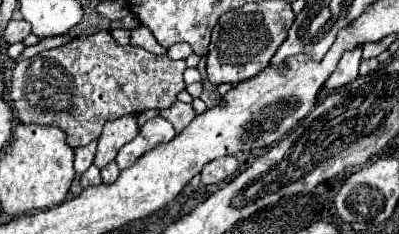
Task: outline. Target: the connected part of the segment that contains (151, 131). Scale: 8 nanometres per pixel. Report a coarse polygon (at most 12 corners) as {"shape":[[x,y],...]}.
{"shape":[[147,120],[115,162],[129,168],[147,150],[175,138],[171,122]]}

